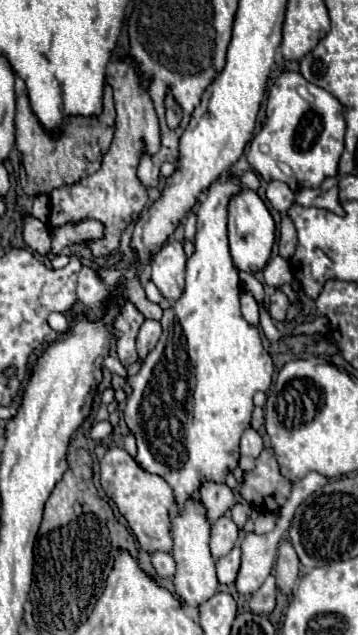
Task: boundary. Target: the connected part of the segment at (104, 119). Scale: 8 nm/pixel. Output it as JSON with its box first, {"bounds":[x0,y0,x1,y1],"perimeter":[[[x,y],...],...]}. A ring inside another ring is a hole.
{"bounds":[16,86,116,196],"perimeter":[[[110,86],[104,88],[104,110],[100,116],[66,118],[68,124],[64,124],[64,128],[56,136],[50,136],[42,130],[34,112],[30,110],[28,98],[20,96],[16,100],[16,148],[22,156],[22,166],[26,170],[26,178],[20,182],[22,190],[28,196],[50,194],[54,188],[62,184],[74,184],[82,176],[98,172],[102,156],[108,152],[114,136],[114,120],[116,120],[116,112],[114,112]]]}

